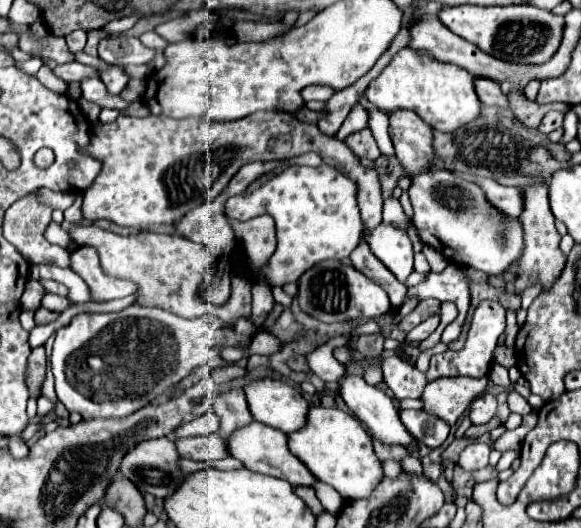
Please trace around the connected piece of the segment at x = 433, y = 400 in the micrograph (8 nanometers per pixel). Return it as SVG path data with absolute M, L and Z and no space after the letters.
M438 377L424 389L424 411L442 417L448 425L456 425L458 417L468 409L468 405L486 391L486 385L488 377Z

